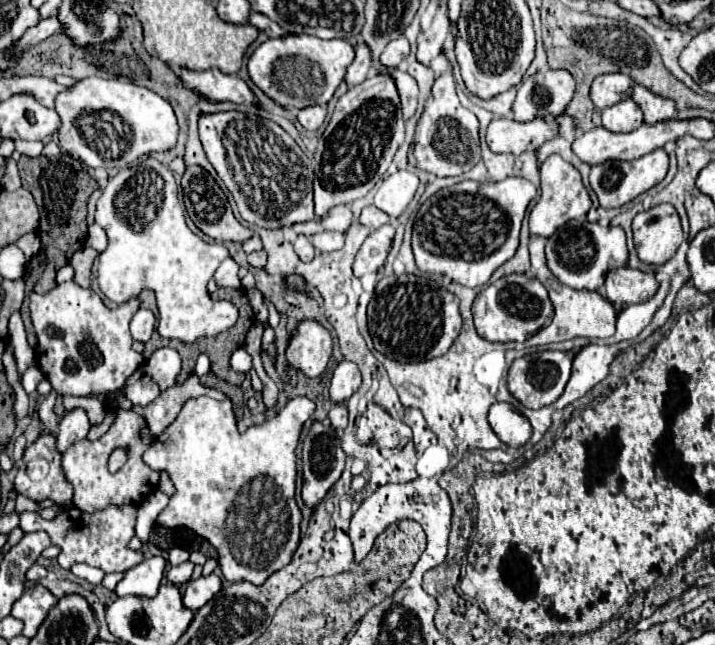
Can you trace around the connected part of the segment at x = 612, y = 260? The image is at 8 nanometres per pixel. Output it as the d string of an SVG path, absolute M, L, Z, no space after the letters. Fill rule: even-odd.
M573 219L559 227L545 245L547 267L567 287L595 291L605 281L609 269L627 265L627 243L621 227L601 227L599 223Z

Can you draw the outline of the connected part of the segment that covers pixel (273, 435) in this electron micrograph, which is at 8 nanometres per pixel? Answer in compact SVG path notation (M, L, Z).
M207 395L185 401L177 419L153 439L151 449L143 454L143 461L152 469L166 471L175 485L175 495L169 505L159 513L157 525L161 527L187 527L205 537L219 553L219 565L227 581L237 583L249 579L261 585L273 571L279 571L299 545L301 511L295 503L295 461L301 429L311 419L315 403L307 397L293 397L273 417L249 427L245 433L237 431L231 401L217 401Z

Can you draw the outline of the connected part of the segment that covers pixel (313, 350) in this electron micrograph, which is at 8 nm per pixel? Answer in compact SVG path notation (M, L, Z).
M303 321L287 347L289 363L307 377L319 377L331 361L331 335L317 321Z

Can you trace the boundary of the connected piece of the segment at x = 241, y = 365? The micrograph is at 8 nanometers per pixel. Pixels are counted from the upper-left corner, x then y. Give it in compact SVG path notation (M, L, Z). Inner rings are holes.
M242 347L232 354L230 363L235 371L241 373L247 373L253 365L251 356Z

